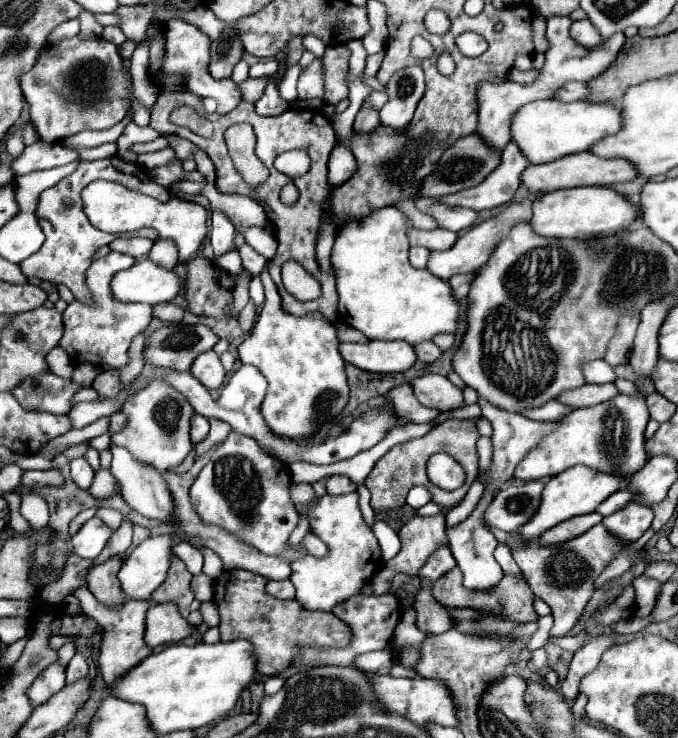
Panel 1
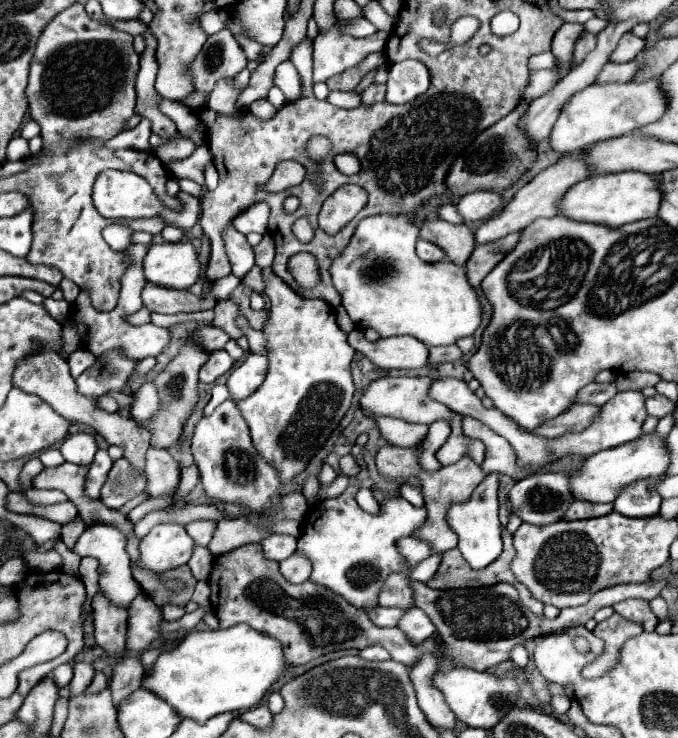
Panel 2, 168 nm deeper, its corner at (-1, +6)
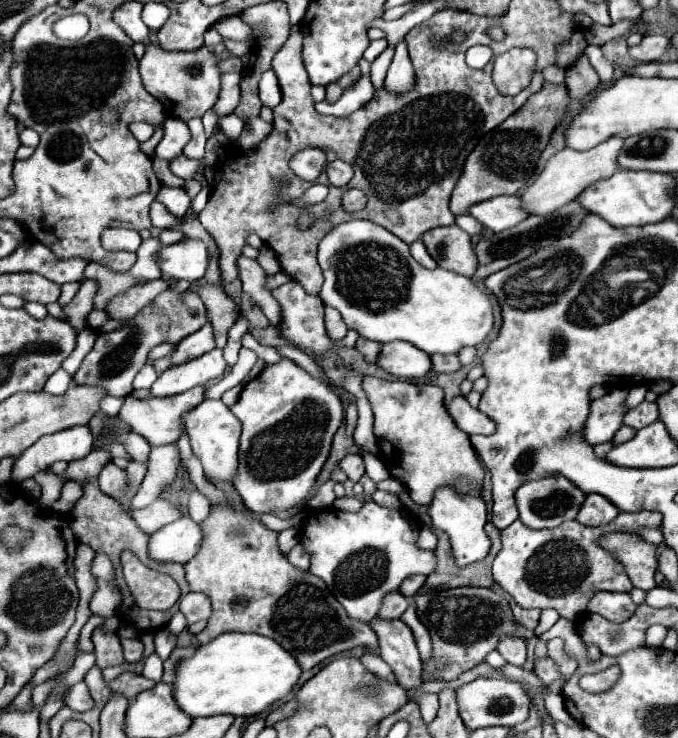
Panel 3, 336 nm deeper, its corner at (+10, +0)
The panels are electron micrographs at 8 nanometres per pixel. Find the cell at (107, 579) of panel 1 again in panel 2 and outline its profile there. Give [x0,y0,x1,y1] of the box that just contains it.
[92,594,128,656]

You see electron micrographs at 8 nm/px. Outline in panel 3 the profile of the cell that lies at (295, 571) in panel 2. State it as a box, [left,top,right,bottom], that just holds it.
[287,544,309,570]

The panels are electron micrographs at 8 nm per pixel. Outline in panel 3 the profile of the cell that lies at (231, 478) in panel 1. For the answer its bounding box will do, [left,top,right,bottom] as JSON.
[185,400,241,480]

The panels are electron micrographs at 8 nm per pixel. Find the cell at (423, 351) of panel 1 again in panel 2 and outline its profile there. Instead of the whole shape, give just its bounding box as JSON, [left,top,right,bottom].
[430,346,462,364]

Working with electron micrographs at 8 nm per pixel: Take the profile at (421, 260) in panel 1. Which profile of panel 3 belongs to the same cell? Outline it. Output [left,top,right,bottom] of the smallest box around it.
[411,240,437,268]

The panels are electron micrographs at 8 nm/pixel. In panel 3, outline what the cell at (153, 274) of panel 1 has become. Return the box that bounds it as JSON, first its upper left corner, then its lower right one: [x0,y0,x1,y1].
[157,238,209,282]

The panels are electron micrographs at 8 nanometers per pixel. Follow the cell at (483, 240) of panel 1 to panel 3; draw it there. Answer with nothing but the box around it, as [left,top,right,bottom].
[521,138,625,214]

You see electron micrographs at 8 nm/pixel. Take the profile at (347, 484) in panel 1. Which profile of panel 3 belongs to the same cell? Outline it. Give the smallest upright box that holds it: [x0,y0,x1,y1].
[339,454,365,482]

